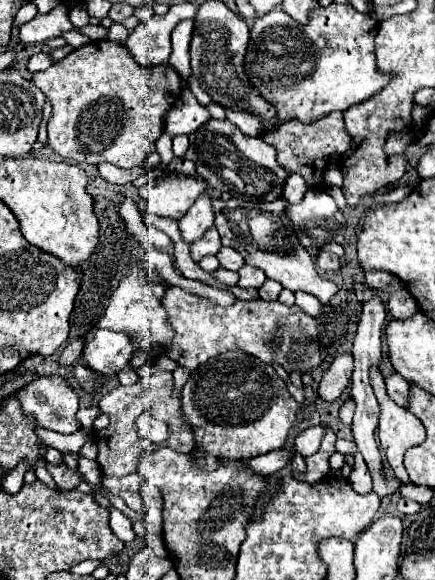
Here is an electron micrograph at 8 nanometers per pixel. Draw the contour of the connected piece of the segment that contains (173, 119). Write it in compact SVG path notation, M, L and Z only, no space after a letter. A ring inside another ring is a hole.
M183 81L183 93L181 93L181 101L183 107L173 107L171 113L167 113L165 117L165 131L169 135L191 135L195 129L199 129L199 125L203 125L203 121L209 121L211 115L205 107L201 107L197 103L197 99L193 97L193 93L187 87L187 81Z

